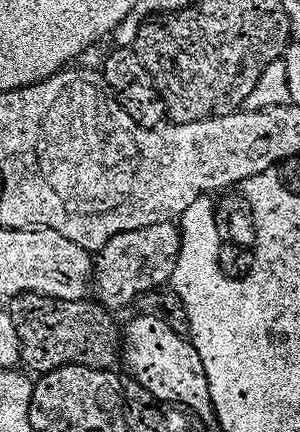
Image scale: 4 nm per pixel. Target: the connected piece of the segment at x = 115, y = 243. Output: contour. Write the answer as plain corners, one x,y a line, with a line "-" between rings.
162,220
147,228
132,230
115,236
104,243
101,270
113,286
130,286
133,290
149,290
152,286
164,287
179,264
182,232
172,221

